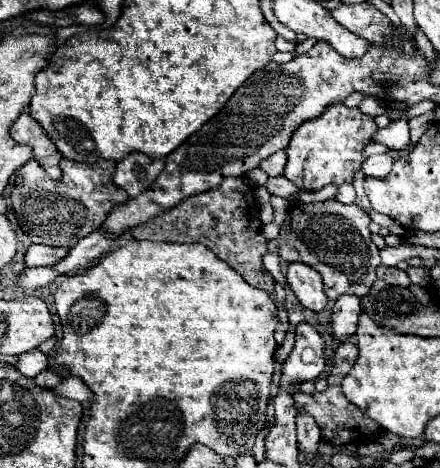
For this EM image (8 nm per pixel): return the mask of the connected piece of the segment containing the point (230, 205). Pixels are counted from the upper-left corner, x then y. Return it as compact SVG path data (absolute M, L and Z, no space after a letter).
M228 178L222 186L190 196L176 204L174 208L154 216L152 220L138 224L130 230L134 240L152 240L152 242L176 242L176 244L194 244L200 242L208 246L220 260L230 264L242 278L274 294L274 278L262 266L262 256L268 250L268 240L262 236L260 222L260 204L256 200L254 188L244 178Z

